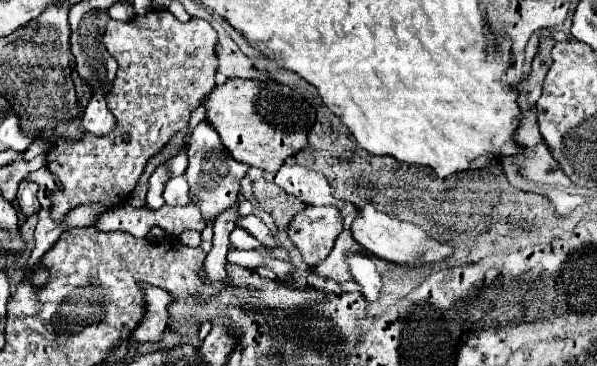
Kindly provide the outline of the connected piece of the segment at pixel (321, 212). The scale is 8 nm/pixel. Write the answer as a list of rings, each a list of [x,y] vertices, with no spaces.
[[[307,206],[289,224],[287,236],[311,266],[327,258],[335,238],[343,230],[341,210],[335,206]]]

